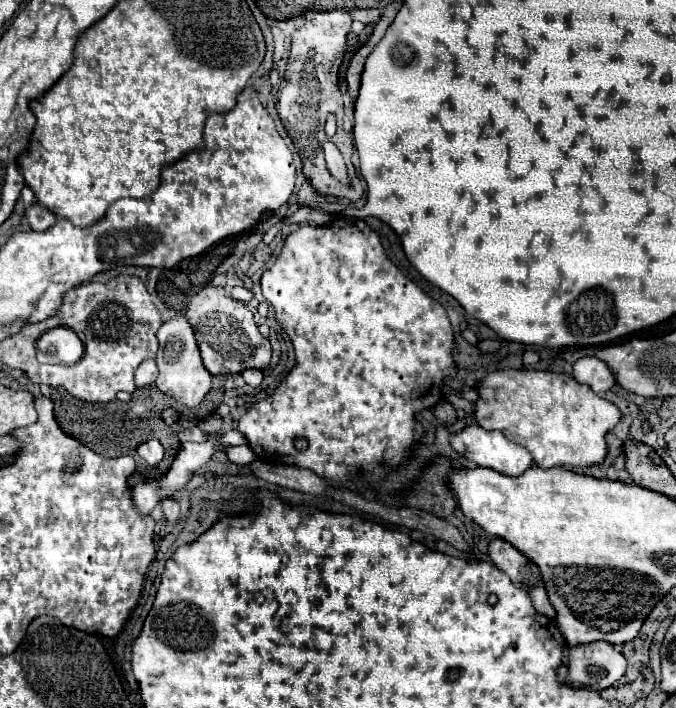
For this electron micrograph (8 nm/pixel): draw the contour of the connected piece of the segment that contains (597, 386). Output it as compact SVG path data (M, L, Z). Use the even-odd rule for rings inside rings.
M582 357L574 363L572 367L572 375L576 381L580 381L582 385L588 385L594 393L602 395L606 393L612 385L614 385L614 377L612 371L608 369L608 365L596 357Z

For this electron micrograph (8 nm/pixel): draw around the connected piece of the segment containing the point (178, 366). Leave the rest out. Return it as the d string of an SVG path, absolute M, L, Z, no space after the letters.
M176 315L170 321L166 321L160 329L158 329L158 355L156 355L156 363L160 369L160 375L156 379L156 387L166 393L168 397L176 399L178 403L186 405L186 407L198 407L204 399L204 395L210 391L212 385L212 377L210 373L204 369L202 359L200 359L200 351L194 339L194 331L190 327L190 323L182 317Z

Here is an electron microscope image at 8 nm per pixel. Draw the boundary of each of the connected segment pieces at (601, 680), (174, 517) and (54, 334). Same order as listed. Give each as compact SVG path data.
M594 641L588 645L568 647L568 685L570 687L588 687L592 691L612 687L626 671L626 659L622 653L618 653L610 643L606 641Z
M172 499L162 501L162 511L164 511L166 521L170 521L170 523L176 523L180 519L180 505L176 501L172 501Z
M68 327L50 329L48 333L44 333L38 339L38 349L40 351L46 351L48 345L56 347L56 355L58 355L58 361L62 365L74 365L74 363L78 363L84 357L84 343Z

